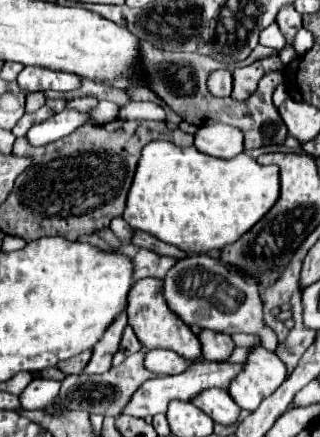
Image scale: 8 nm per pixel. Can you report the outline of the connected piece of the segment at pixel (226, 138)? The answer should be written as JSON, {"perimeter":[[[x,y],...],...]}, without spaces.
{"perimeter":[[[204,125],[194,133],[194,147],[210,157],[230,159],[244,151],[242,133],[230,125]]]}

